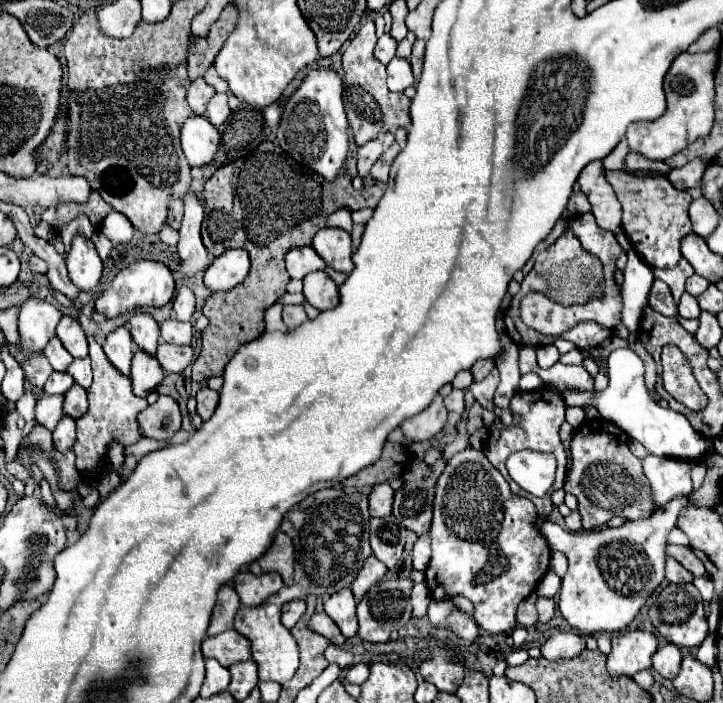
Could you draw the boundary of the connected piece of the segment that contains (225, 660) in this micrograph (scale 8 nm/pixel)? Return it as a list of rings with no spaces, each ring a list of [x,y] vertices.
[[[234,629],[224,631],[216,637],[206,637],[206,641],[202,643],[202,653],[204,657],[216,659],[222,667],[230,667],[234,663],[250,659],[248,641],[240,637]]]

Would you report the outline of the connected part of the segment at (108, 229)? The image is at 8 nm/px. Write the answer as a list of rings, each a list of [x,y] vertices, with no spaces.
[[[112,211],[112,213],[102,221],[100,231],[102,231],[114,245],[118,245],[118,243],[128,243],[128,241],[132,239],[132,235],[134,235],[132,223],[130,223],[124,215],[120,215],[118,211]]]

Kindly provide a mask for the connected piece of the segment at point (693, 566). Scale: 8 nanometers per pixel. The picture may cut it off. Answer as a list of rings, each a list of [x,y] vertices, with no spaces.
[[[668,545],[666,551],[668,551],[668,555],[670,555],[672,559],[676,559],[682,567],[686,567],[692,575],[704,575],[704,573],[706,573],[704,563],[694,555],[692,549],[680,547],[680,545]]]

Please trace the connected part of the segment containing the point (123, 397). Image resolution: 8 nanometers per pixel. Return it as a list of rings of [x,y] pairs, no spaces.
[[[88,337],[88,345],[90,345],[90,359],[92,359],[94,381],[92,381],[92,387],[88,389],[90,409],[88,409],[88,413],[84,417],[80,417],[80,421],[76,421],[78,439],[74,443],[74,453],[76,453],[76,467],[78,467],[78,471],[82,471],[82,475],[96,477],[96,473],[90,473],[90,471],[94,471],[94,467],[98,467],[100,461],[104,461],[108,445],[112,441],[120,441],[122,445],[128,445],[124,449],[124,455],[126,457],[134,455],[136,459],[140,459],[140,457],[144,457],[144,455],[164,447],[166,443],[156,443],[156,441],[150,441],[148,437],[140,439],[136,415],[148,407],[146,399],[140,399],[140,397],[136,397],[132,393],[130,377],[124,377],[122,373],[118,373],[118,369],[108,361],[108,357],[104,355],[100,343],[96,343],[94,337]]]

